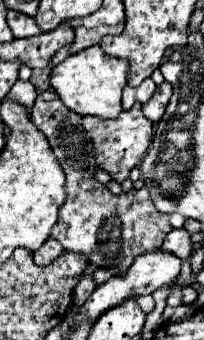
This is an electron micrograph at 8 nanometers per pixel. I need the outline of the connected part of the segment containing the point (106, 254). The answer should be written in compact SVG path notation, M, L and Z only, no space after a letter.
M43 91L35 99L31 119L47 135L53 153L61 161L67 175L67 201L59 209L59 221L55 223L51 237L55 237L67 251L87 255L89 261L99 267L119 269L119 275L131 267L135 257L159 251L165 235L173 229L169 215L155 209L151 195L147 195L147 187L113 195L103 183L93 179L93 169L97 169L93 163L95 151L93 141L81 127L83 117L69 111L55 91Z

